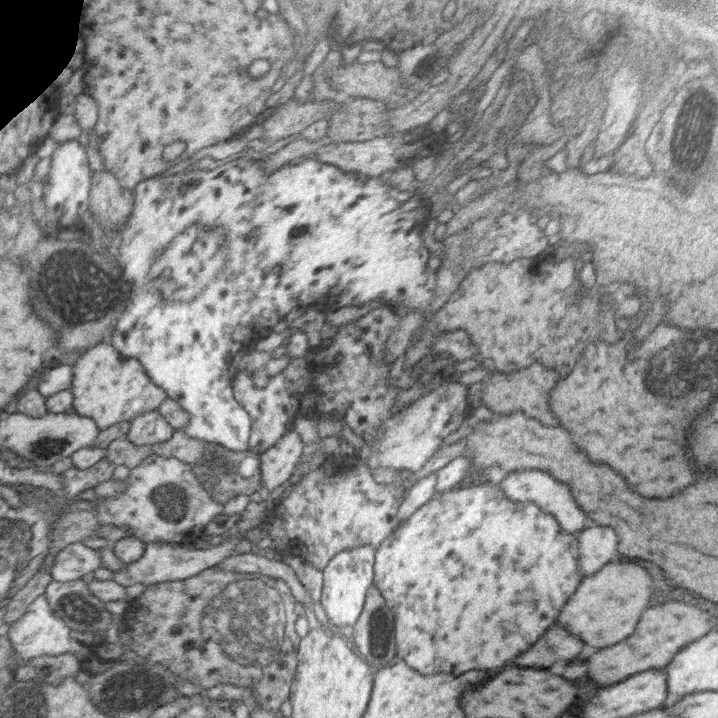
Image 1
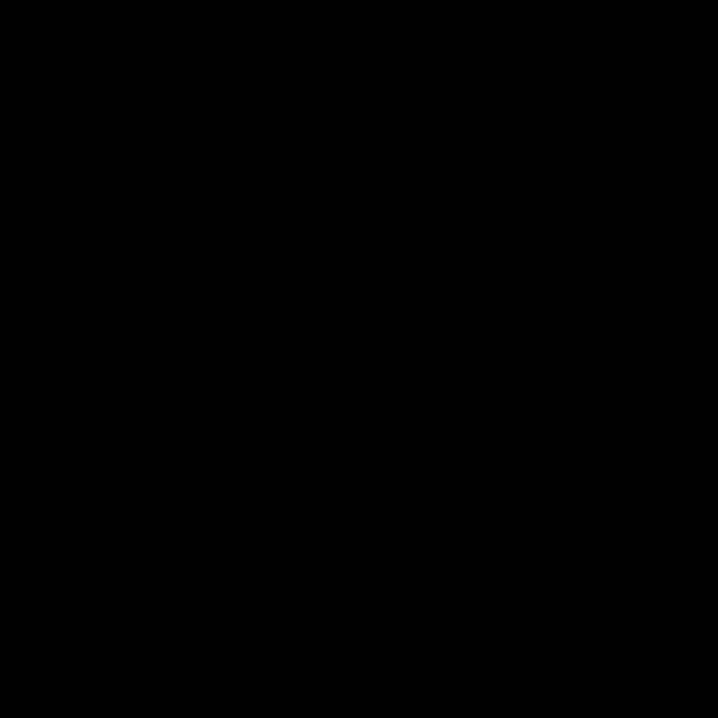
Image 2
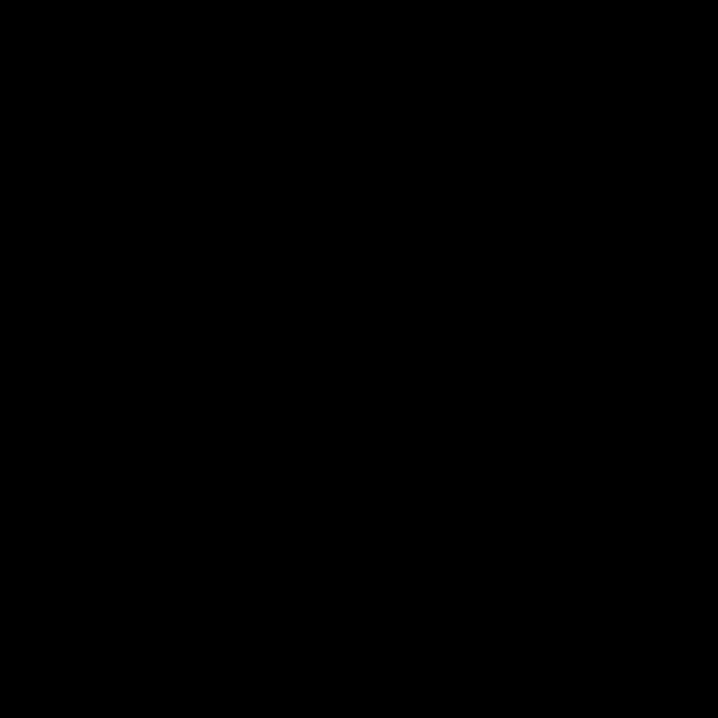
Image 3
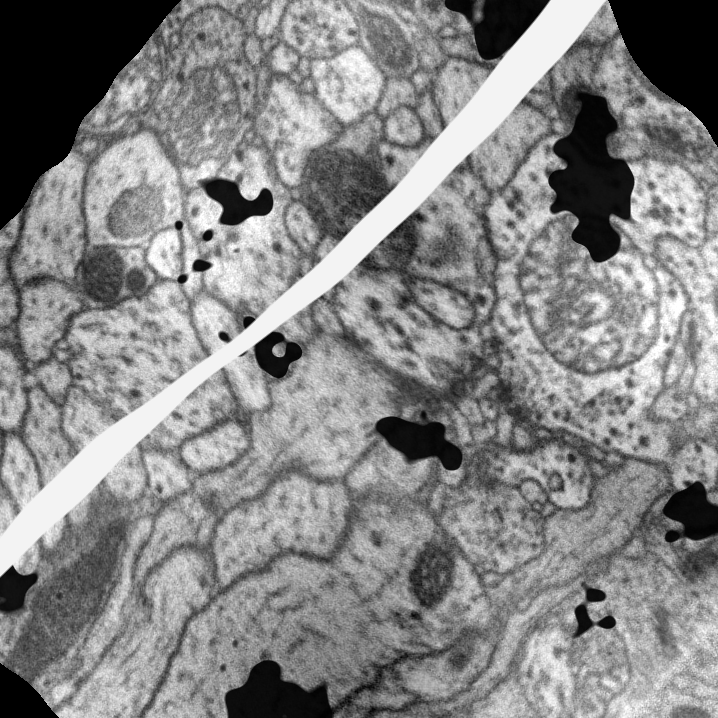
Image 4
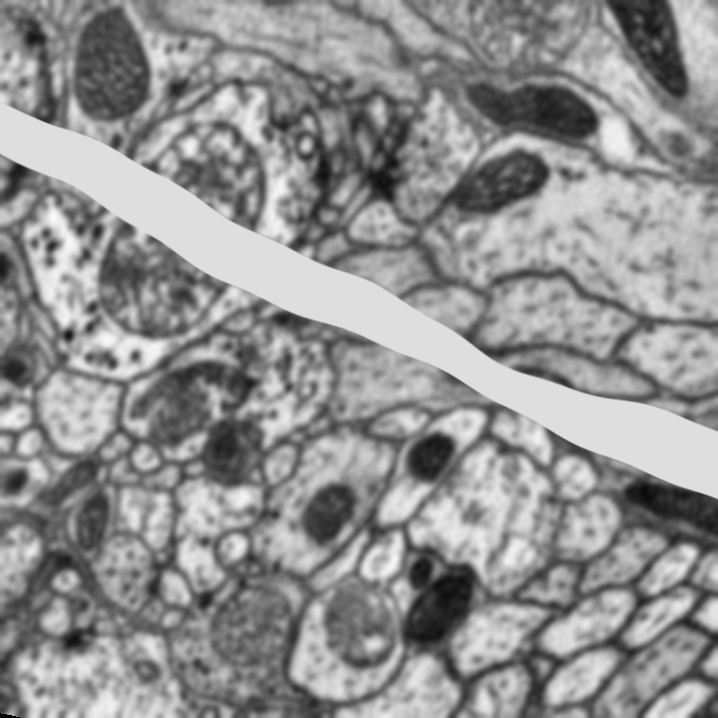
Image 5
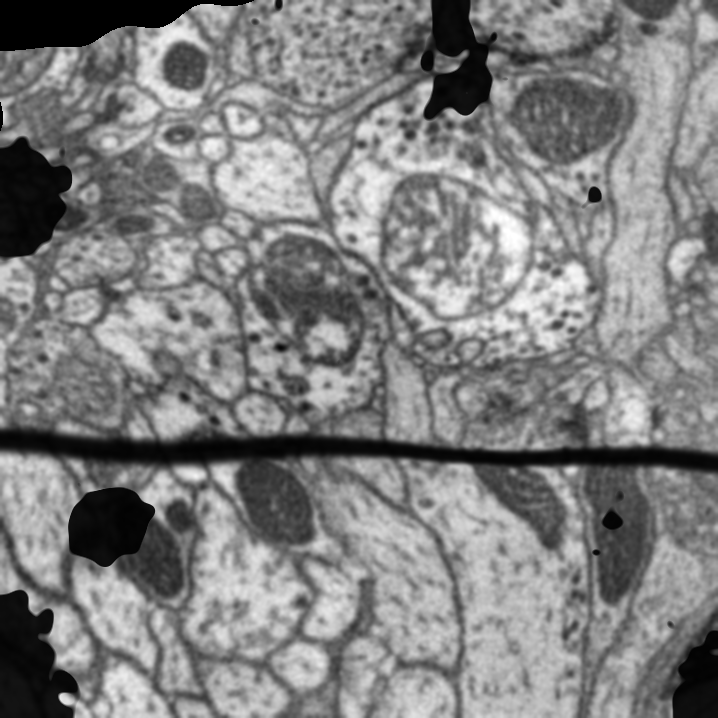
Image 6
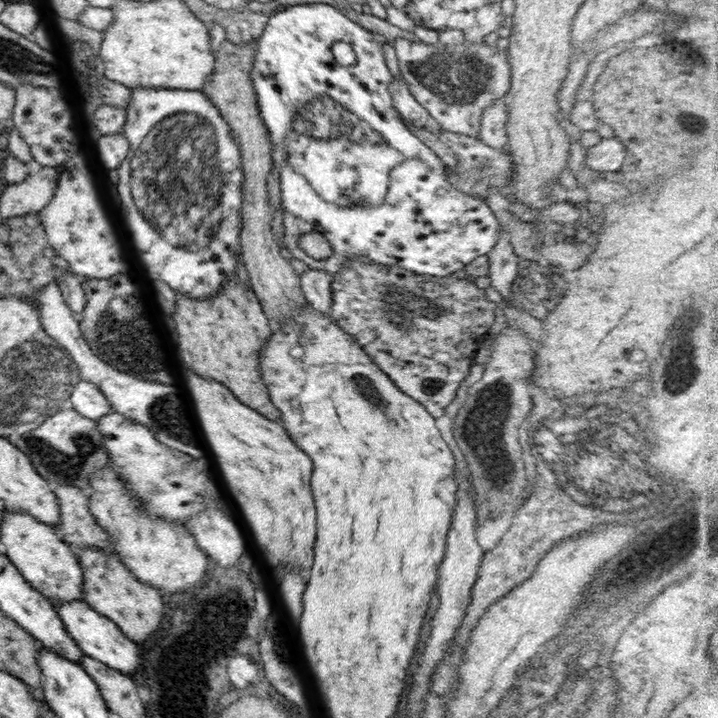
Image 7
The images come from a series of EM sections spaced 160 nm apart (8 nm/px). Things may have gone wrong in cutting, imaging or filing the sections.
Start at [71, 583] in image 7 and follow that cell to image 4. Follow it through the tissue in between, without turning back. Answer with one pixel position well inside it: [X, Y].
[5, 395]

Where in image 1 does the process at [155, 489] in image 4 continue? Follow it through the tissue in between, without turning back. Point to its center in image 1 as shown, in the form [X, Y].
[597, 546]

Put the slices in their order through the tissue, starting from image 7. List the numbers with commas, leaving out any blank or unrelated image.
7, 6, 5, 4, 1

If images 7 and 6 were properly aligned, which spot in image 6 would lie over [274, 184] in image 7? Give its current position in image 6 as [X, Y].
[398, 295]

